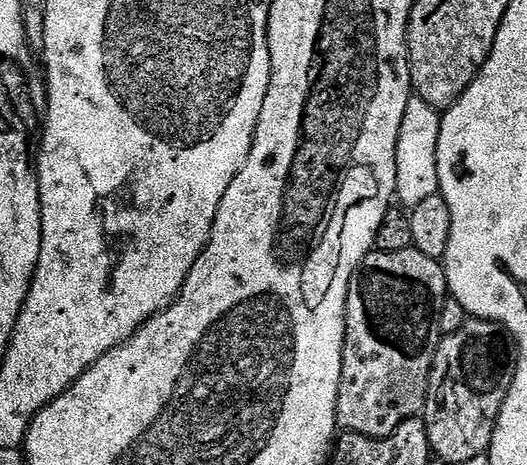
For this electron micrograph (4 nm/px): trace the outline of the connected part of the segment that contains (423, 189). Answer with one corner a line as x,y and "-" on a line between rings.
413,98
406,104
406,113
402,115
402,132
398,132
398,176
396,177
395,201
401,207
413,208
420,204
422,200
429,199
430,196
440,193
440,181
438,180
438,132
440,131
441,111
435,110
426,100

